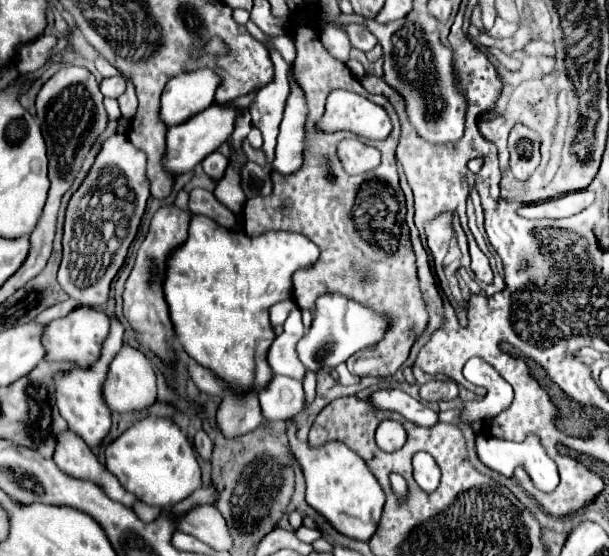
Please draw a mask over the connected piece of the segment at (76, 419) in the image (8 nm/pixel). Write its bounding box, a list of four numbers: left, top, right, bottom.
[53,318,123,448]

